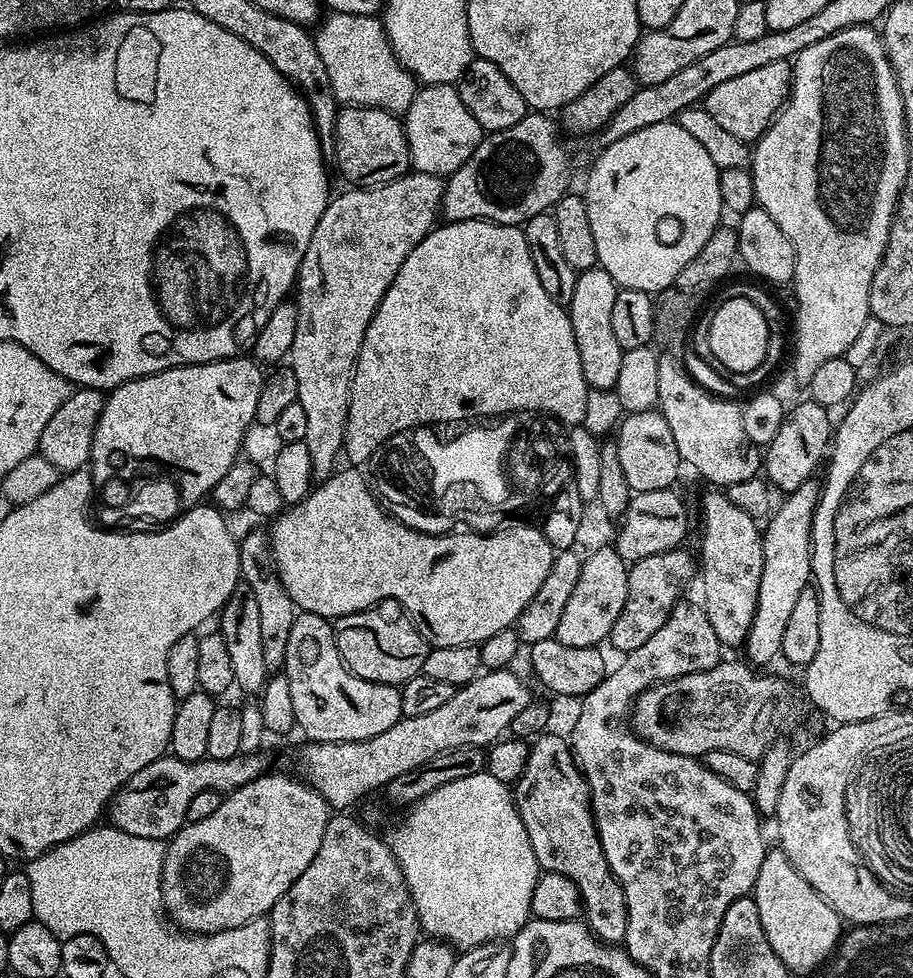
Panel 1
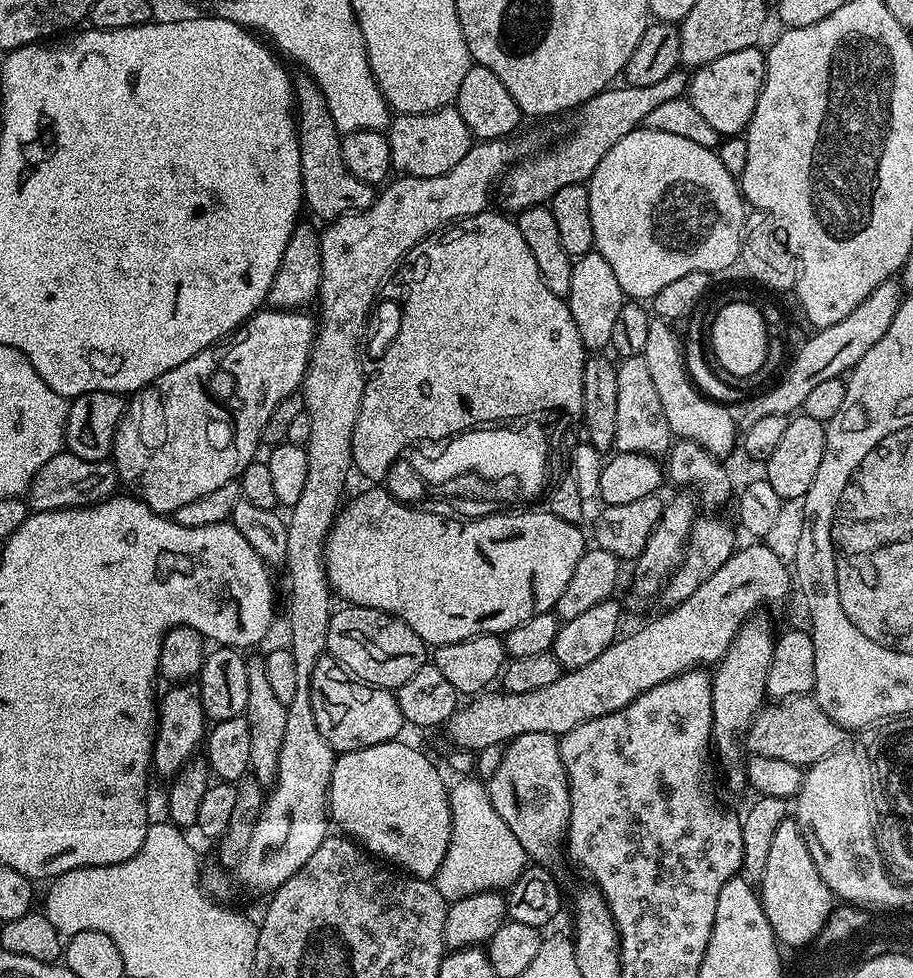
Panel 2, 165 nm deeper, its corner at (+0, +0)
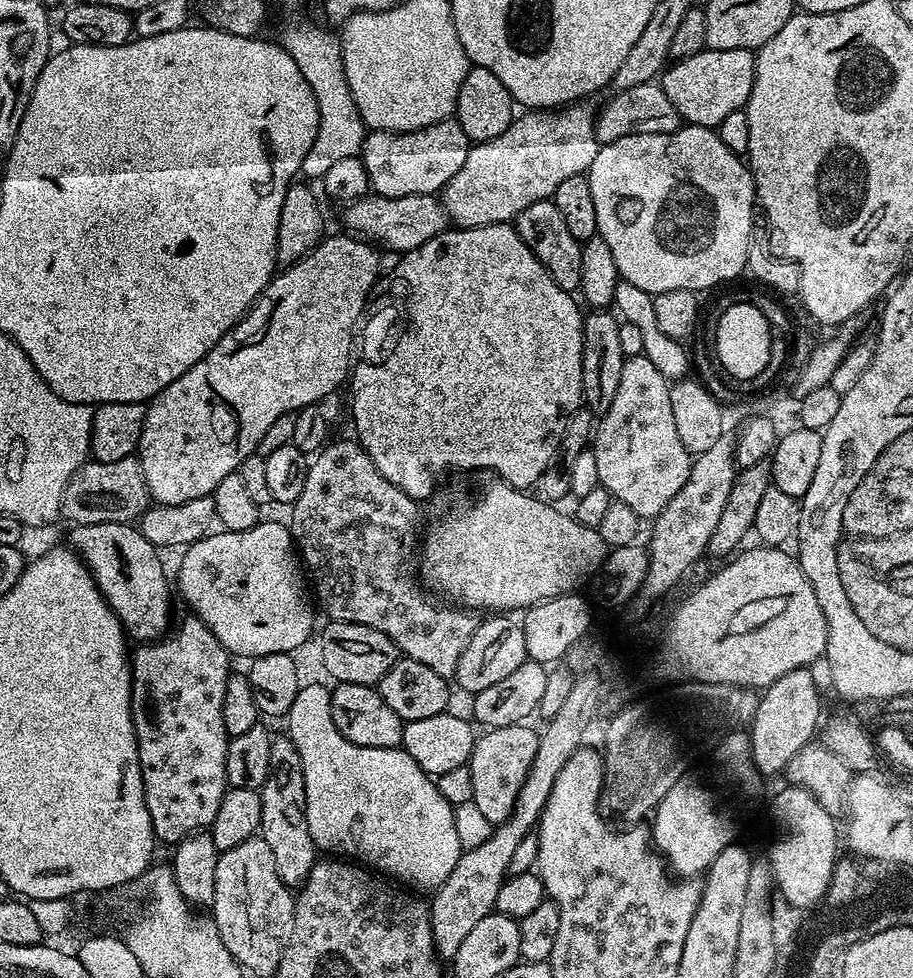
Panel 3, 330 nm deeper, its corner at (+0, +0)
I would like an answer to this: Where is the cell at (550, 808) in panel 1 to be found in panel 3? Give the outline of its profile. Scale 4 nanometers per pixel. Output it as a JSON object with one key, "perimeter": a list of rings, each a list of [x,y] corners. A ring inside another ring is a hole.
{"perimeter":[[[523,723],[487,729],[477,739],[472,757],[468,760],[468,769],[472,775],[472,803],[482,810],[482,815],[493,826],[501,824],[511,814],[518,792],[530,774],[534,756],[538,754],[540,732],[528,727],[527,723]]]}

